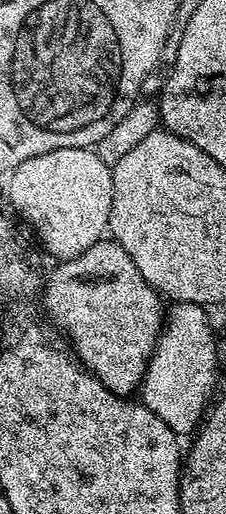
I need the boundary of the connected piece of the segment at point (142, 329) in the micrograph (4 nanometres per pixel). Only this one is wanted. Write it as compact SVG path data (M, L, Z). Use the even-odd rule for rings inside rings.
M113 241L94 242L72 260L73 271L82 275L78 279L74 329L68 334L74 346L73 354L109 391L123 397L133 396L139 390L164 324L164 306L159 293L146 283L139 268L134 270L136 275L124 273L124 267L131 267L133 263L132 257Z

